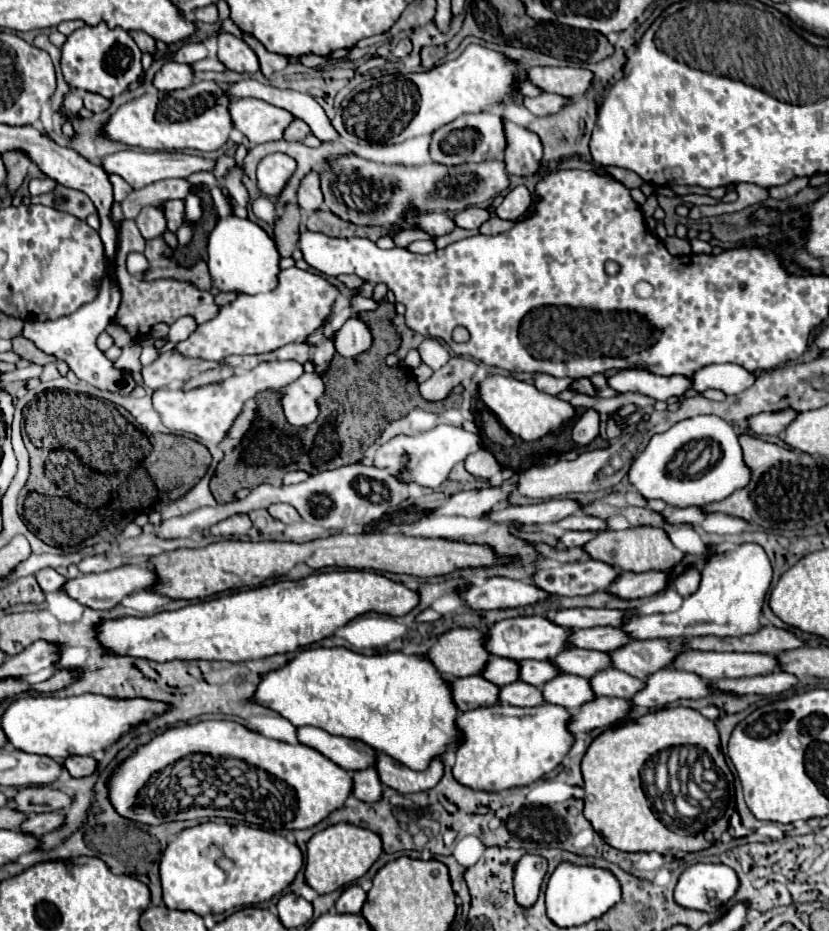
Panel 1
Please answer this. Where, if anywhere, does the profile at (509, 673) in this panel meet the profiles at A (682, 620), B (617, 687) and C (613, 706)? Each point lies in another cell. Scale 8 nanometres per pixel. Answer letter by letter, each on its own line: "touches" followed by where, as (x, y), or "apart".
A: apart
B: apart
C: apart

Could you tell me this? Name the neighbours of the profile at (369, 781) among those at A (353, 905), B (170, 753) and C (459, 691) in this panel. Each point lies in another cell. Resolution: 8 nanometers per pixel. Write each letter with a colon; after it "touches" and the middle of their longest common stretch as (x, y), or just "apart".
A: apart
B: touches (353, 785)
C: apart

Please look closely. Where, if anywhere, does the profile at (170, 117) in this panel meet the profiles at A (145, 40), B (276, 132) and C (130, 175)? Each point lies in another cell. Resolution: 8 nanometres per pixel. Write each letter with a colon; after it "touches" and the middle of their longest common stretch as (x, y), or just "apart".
A: apart
B: touches (230, 114)
C: touches (152, 150)

